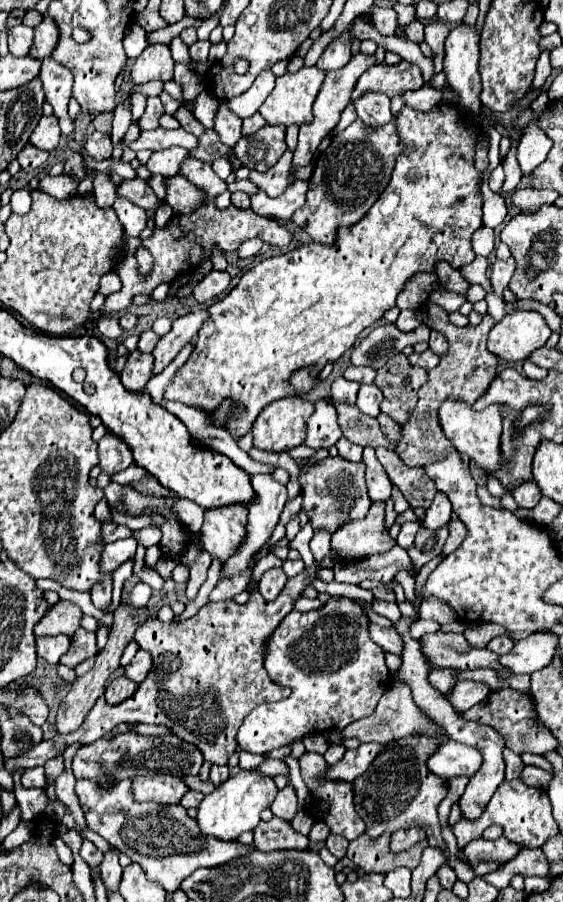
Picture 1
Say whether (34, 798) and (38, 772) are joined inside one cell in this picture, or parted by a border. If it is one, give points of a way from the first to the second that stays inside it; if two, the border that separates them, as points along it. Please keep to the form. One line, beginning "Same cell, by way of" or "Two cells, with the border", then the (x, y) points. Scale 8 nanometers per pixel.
Two cells, with the border (24, 770), (24, 773), (21, 777), (21, 783), (23, 784), (23, 787), (44, 789)

